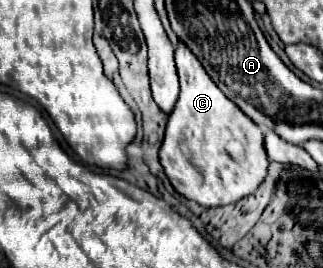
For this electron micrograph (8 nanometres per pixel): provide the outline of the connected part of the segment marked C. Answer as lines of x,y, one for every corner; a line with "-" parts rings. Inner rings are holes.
183,44
175,50
175,64
181,94
177,106
169,114
165,140
159,152
161,166
173,188
203,206
225,206
253,194
269,166
259,126
215,86
199,60

